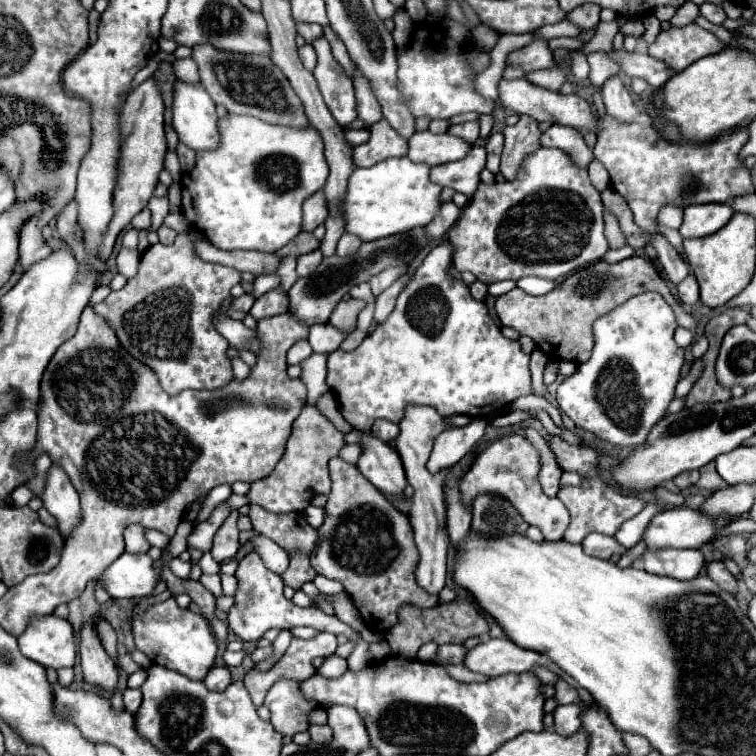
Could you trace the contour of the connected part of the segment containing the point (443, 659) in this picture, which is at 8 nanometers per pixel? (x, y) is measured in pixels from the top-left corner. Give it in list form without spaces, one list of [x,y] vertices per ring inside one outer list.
[[[440,645],[436,651],[436,657],[430,663],[434,663],[434,665],[444,665],[444,663],[456,665],[464,659],[464,653],[466,653],[466,647],[462,647],[462,645]]]

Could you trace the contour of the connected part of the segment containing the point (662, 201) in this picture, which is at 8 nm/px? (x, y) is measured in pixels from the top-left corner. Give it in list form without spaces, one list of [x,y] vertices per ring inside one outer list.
[[[605,115],[602,133],[594,147],[594,157],[606,167],[610,173],[610,181],[614,191],[618,191],[628,207],[634,213],[634,221],[638,227],[652,231],[654,239],[650,245],[658,253],[658,261],[666,271],[668,279],[678,285],[688,275],[688,263],[678,257],[678,251],[658,235],[656,231],[656,215],[662,205],[678,205],[688,207],[694,203],[718,203],[730,201],[738,195],[754,193],[754,185],[750,179],[750,171],[742,165],[738,153],[748,141],[748,127],[736,129],[730,135],[724,135],[710,145],[676,145],[664,139],[658,139],[658,133],[652,126],[644,126],[633,122],[621,124]]]

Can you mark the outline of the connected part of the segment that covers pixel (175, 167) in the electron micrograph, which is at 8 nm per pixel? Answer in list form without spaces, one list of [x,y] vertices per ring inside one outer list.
[[[166,151],[166,159],[164,159],[164,167],[170,171],[170,175],[174,177],[176,183],[180,183],[180,177],[182,177],[182,169],[180,169],[180,163],[178,163],[178,157],[174,151]]]

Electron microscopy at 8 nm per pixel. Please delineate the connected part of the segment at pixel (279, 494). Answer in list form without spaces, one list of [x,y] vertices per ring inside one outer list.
[[[304,405],[300,417],[292,425],[292,433],[286,441],[286,451],[274,471],[260,481],[254,481],[248,491],[250,503],[264,507],[270,513],[304,513],[312,497],[330,493],[328,461],[340,453],[346,445],[344,433],[338,431],[330,419],[326,419],[316,405]]]

